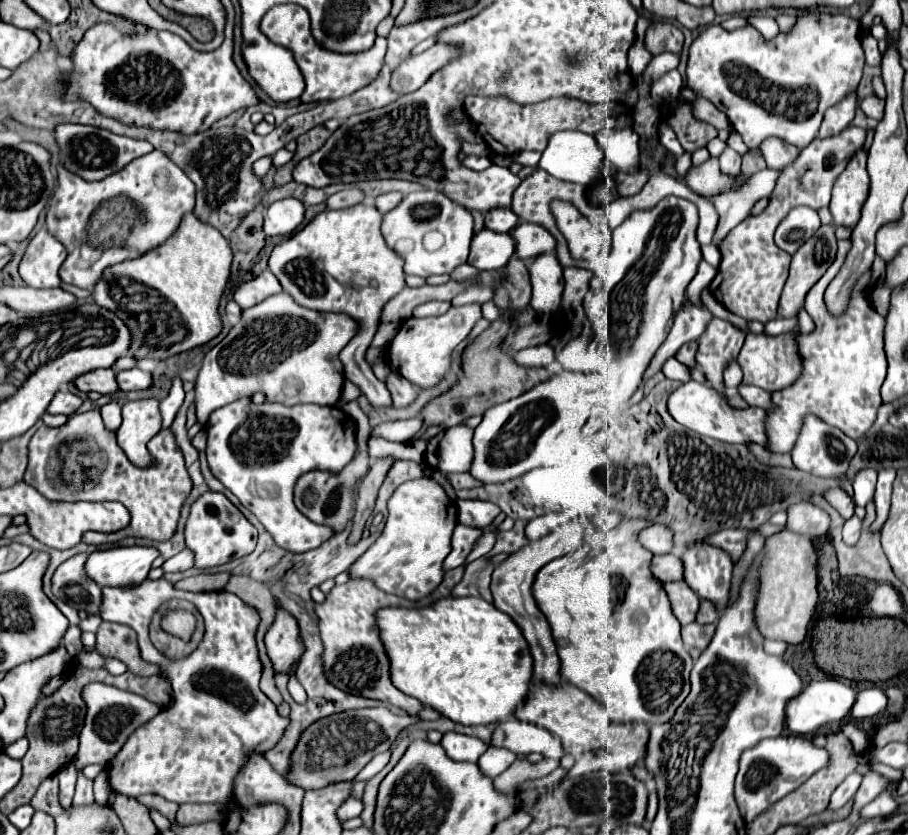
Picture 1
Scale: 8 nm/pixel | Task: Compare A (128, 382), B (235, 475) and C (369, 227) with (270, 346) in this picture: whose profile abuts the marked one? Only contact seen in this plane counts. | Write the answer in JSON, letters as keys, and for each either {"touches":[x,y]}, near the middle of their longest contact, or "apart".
{"A":"apart","B":{"touches":[301,403]},"C":{"touches":[329,311]}}

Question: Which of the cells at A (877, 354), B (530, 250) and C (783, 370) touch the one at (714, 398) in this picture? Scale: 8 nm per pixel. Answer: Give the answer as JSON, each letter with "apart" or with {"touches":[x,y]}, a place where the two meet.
{"A":{"touches":[767,430]},"B":"apart","C":"apart"}

